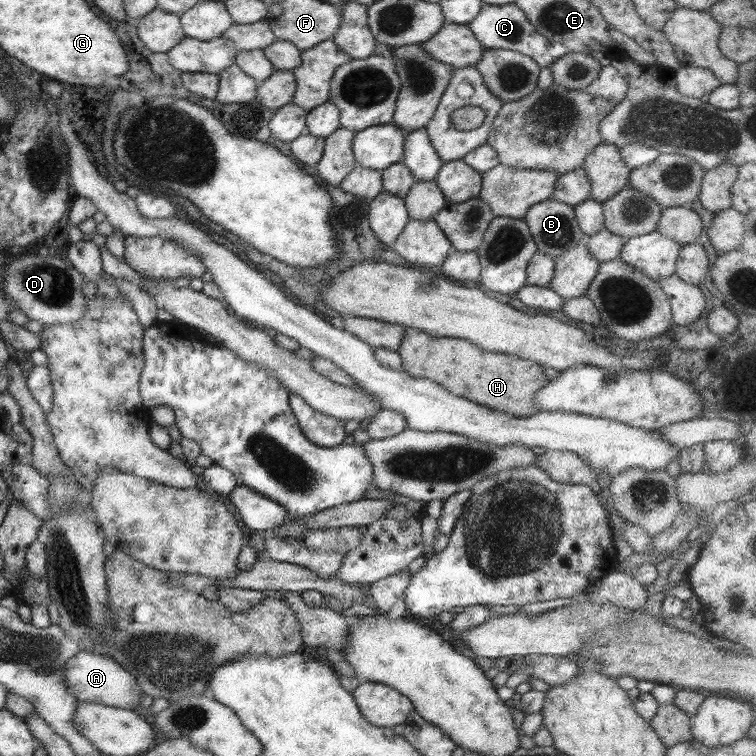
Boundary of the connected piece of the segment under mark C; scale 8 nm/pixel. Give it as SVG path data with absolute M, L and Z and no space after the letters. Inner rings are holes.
M513 3L493 6L483 4L479 14L466 27L474 34L484 49L503 49L527 56L537 63L540 69L547 68L556 58L566 53L566 48L535 32L522 10Z

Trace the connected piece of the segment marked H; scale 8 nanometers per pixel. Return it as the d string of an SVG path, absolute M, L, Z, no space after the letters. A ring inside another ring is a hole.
M405 328L401 344L395 352L401 358L401 369L408 376L427 378L440 384L453 396L517 418L527 418L537 412L533 393L549 382L542 373L542 366L532 361L481 350L459 338L431 337L411 328Z

